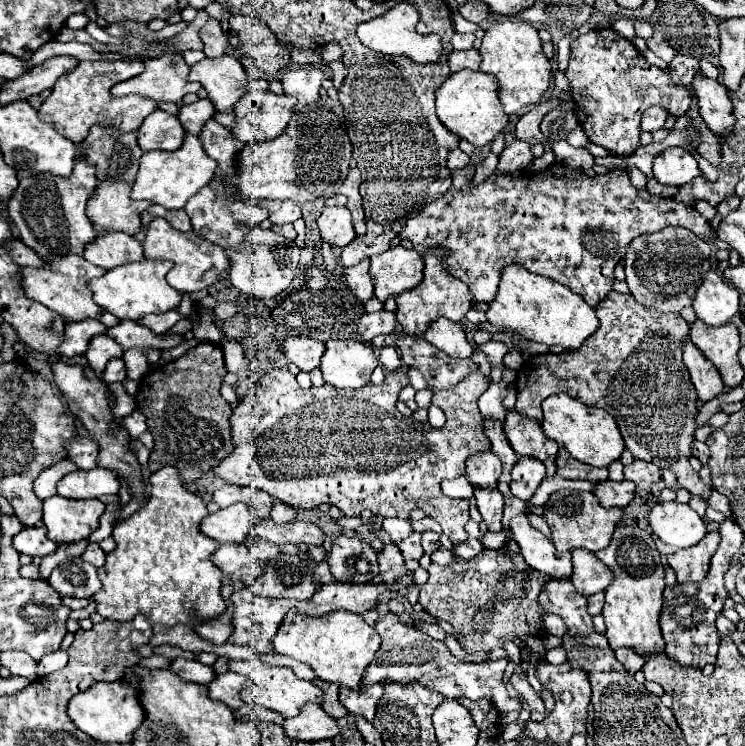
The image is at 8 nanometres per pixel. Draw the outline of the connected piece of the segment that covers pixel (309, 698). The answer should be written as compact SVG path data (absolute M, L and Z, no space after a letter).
M247 658L247 660L231 660L229 670L239 672L247 678L247 688L243 692L243 702L245 704L269 708L269 710L281 714L283 718L297 716L301 706L307 704L307 702L317 702L319 704L323 700L323 692L315 684L297 678L293 674L293 670L283 668L283 666L265 666L257 658Z

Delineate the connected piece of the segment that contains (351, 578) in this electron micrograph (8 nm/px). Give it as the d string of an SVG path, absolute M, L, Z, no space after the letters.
M339 536L327 558L329 570L335 582L369 582L379 574L377 552L369 546L359 542L357 538Z

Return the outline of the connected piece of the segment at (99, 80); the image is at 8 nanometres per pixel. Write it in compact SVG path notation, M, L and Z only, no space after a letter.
M117 60L117 62L81 62L75 70L67 72L65 76L61 76L57 80L57 84L53 86L53 94L47 100L43 100L43 104L41 104L39 116L47 124L57 126L57 130L61 130L63 136L69 138L75 144L83 142L89 128L95 126L97 122L103 124L103 126L113 126L119 132L135 132L141 126L143 118L149 116L157 108L157 104L153 100L139 98L139 96L113 98L109 94L109 90L117 82L123 82L123 80L129 80L129 78L141 74L143 68L145 66L143 66L141 60L131 60L131 62L125 62L125 60Z

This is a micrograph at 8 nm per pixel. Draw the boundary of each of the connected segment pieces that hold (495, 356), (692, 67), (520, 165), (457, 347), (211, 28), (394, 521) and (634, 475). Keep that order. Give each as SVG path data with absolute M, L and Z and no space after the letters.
M491 340L491 342L487 342L487 344L481 344L481 346L479 346L479 350L481 350L481 352L485 352L485 354L489 356L491 366L497 366L497 364L501 364L501 360L503 360L503 356L505 356L507 346L505 346L503 342Z
M677 54L671 62L669 62L669 76L673 76L679 84L685 84L689 88L693 88L693 76L699 68L699 62L691 56L683 56Z
M513 140L509 146L505 146L503 154L499 156L497 170L505 174L515 172L515 170L525 170L531 160L533 160L533 154L531 154L529 144L521 140Z
M445 318L429 326L429 330L425 332L425 340L433 344L435 348L439 348L441 352L445 352L447 356L457 358L457 360L469 358L473 354L473 346L467 342L463 326Z
M209 18L207 24L199 30L199 38L201 38L201 42L205 44L203 52L207 54L207 58L217 58L217 56L223 56L223 54L225 54L227 38L225 38L225 34L221 32L219 20Z
M389 518L387 520L387 534L389 538L397 544L403 538L407 538L413 532L413 526L409 520L399 520L399 518Z
M635 460L631 466L625 466L625 480L631 480L635 484L657 484L661 478L661 472L655 464Z

